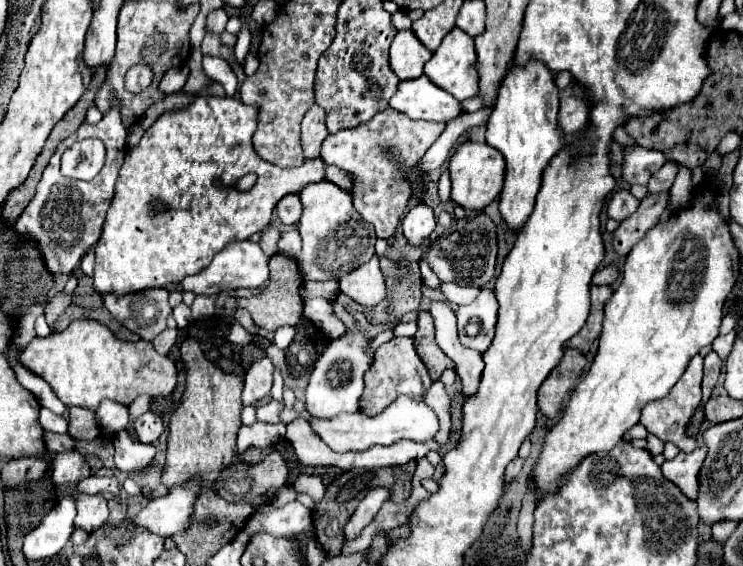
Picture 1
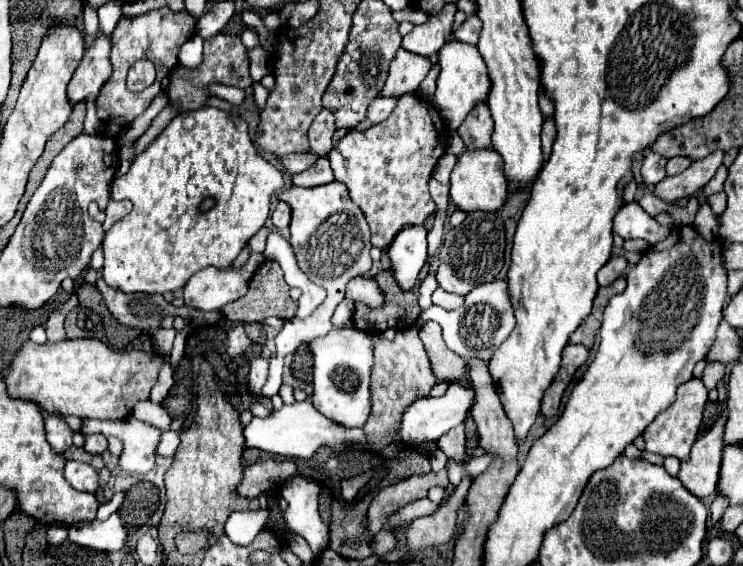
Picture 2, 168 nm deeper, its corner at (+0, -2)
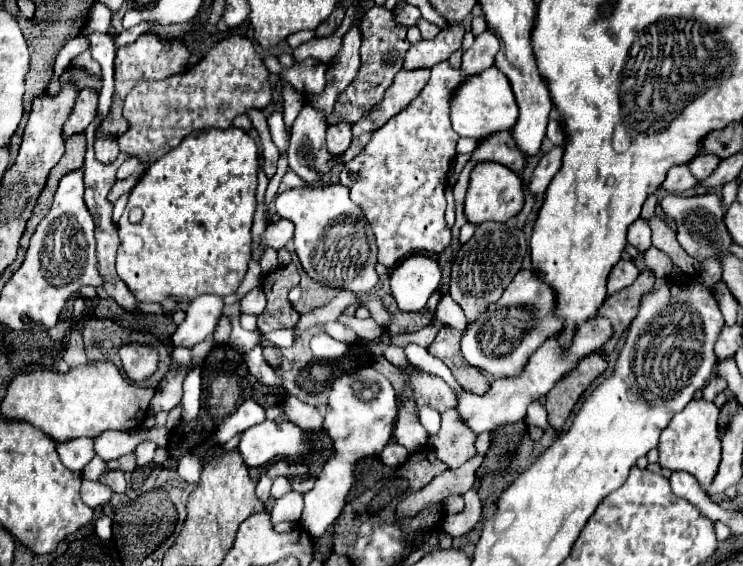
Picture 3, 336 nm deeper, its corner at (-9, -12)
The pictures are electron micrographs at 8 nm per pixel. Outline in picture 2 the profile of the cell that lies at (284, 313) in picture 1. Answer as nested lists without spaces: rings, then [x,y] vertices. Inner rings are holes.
[[[267,260],[255,272],[255,276],[251,278],[249,292],[243,298],[239,298],[239,300],[223,306],[221,312],[231,322],[263,322],[269,316],[277,316],[281,320],[289,320],[289,318],[293,318],[295,308],[297,308],[297,302],[291,300],[291,296],[289,296],[289,286],[283,280],[281,266],[277,262],[273,262],[273,260]]]

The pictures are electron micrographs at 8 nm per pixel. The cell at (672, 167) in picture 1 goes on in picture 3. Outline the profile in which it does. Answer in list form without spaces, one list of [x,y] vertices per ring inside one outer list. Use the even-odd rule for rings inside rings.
[[[700,154],[700,156],[696,156],[696,158],[688,164],[688,168],[690,168],[692,174],[702,182],[702,180],[706,180],[706,178],[716,170],[718,164],[720,164],[720,158],[718,158],[718,156]]]

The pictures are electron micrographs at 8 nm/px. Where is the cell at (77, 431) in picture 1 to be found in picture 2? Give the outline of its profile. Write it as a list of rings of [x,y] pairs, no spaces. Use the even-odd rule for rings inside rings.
[[[89,434],[89,436],[85,436],[83,448],[91,454],[103,454],[107,450],[107,440],[103,434]]]

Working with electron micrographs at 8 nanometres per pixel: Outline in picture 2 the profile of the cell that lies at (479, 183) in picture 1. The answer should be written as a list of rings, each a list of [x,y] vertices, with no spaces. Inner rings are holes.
[[[465,150],[451,172],[451,202],[463,212],[493,212],[507,200],[507,180],[503,176],[503,158],[491,150]]]

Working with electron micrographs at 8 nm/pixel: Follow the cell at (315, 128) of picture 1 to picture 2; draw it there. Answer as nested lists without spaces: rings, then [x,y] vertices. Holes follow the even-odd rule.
[[[321,110],[317,116],[315,116],[315,122],[311,122],[309,126],[309,144],[311,144],[311,150],[313,154],[319,154],[319,156],[327,156],[333,148],[333,134],[335,134],[335,118],[331,114],[331,110]]]

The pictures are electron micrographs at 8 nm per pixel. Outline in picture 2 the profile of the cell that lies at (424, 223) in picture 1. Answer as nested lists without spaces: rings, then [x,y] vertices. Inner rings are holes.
[[[407,226],[395,236],[395,242],[389,246],[391,268],[397,284],[403,290],[409,290],[423,264],[427,262],[427,230],[425,226]]]

